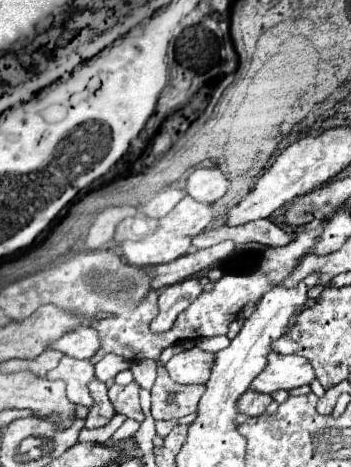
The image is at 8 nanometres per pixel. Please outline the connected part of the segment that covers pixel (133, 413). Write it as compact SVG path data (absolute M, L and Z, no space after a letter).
M132 381L130 385L116 385L114 383L108 389L108 395L110 395L110 401L112 401L116 413L124 413L126 417L136 419L136 421L142 423L146 419L146 415L140 407L138 393L140 393L140 385L136 381Z

